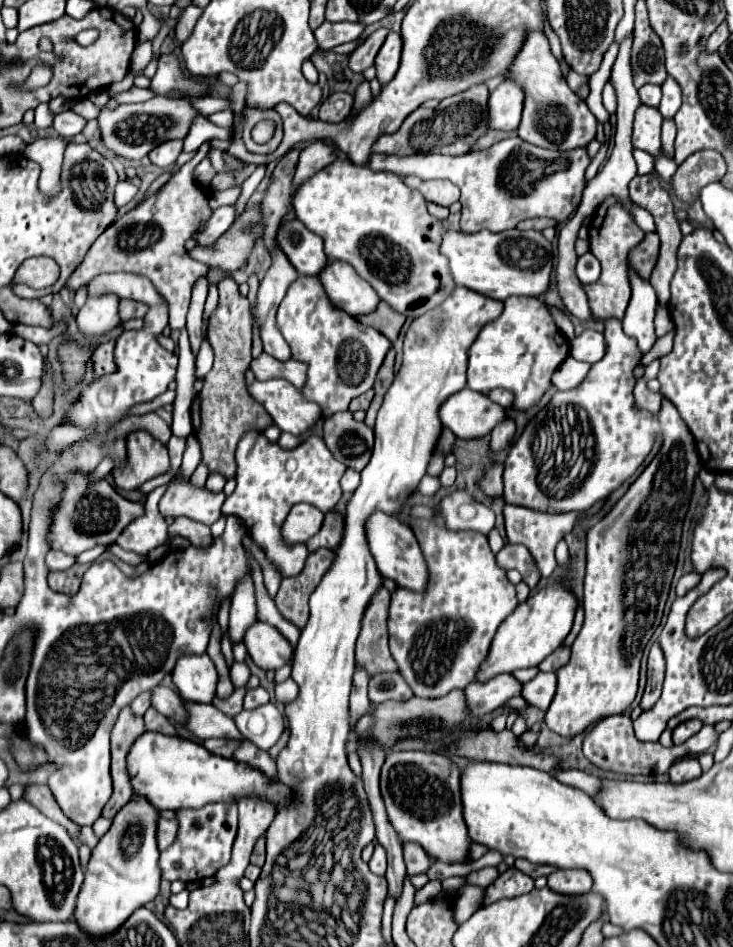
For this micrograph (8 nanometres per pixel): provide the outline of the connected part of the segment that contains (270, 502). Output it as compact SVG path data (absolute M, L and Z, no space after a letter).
M248 431L238 441L236 449L236 489L226 497L222 515L238 515L252 535L252 539L266 551L284 577L294 577L304 569L308 549L306 545L282 545L282 521L296 503L310 503L320 511L332 511L342 497L340 477L346 465L336 461L322 437L308 437L300 447L286 451L278 443L270 443L264 433Z

